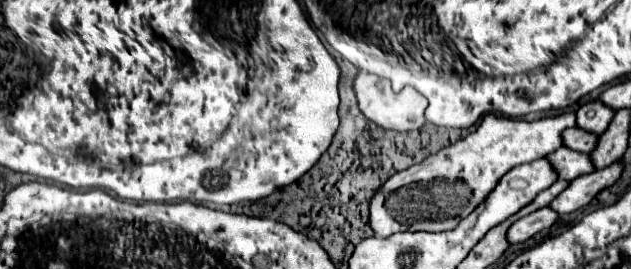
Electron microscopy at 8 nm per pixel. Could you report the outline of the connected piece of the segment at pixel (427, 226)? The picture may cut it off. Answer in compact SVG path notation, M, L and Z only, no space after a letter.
M568 111L558 117L548 117L540 121L522 121L522 119L506 119L496 115L486 115L474 133L468 137L440 149L438 153L426 157L422 163L412 165L406 171L392 175L370 201L370 227L378 237L390 237L400 231L450 231L468 217L486 197L494 191L498 181L514 167L522 163L530 163L554 153L554 149L562 147L562 133L568 127L576 127L576 113Z

